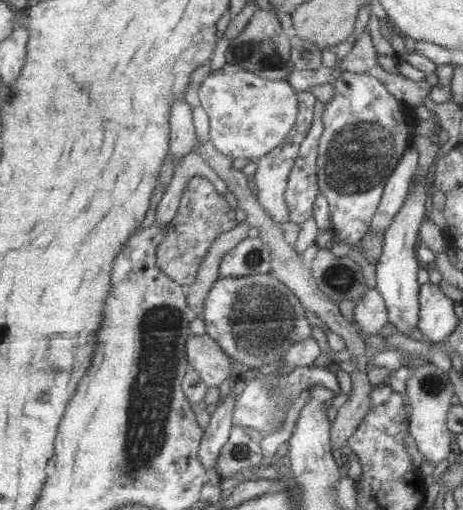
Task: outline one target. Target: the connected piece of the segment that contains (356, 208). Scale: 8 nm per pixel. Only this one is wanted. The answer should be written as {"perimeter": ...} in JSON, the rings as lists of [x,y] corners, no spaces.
{"perimeter":[[[344,71],[340,74],[335,81],[332,82],[335,88],[335,95],[333,99],[325,106],[322,122],[324,125],[324,130],[322,136],[319,140],[318,147],[318,158],[317,158],[317,185],[319,186],[319,192],[321,192],[329,202],[329,211],[331,216],[332,229],[334,234],[340,237],[343,243],[348,243],[349,245],[356,245],[361,241],[361,238],[369,232],[371,225],[371,220],[374,214],[376,214],[377,208],[379,207],[383,188],[386,186],[389,176],[394,172],[400,157],[402,156],[403,150],[408,146],[409,140],[414,134],[414,126],[416,119],[412,116],[410,111],[408,111],[408,105],[403,101],[398,100],[385,86],[378,80],[375,76],[371,74],[364,74],[358,72],[348,72]]]}

